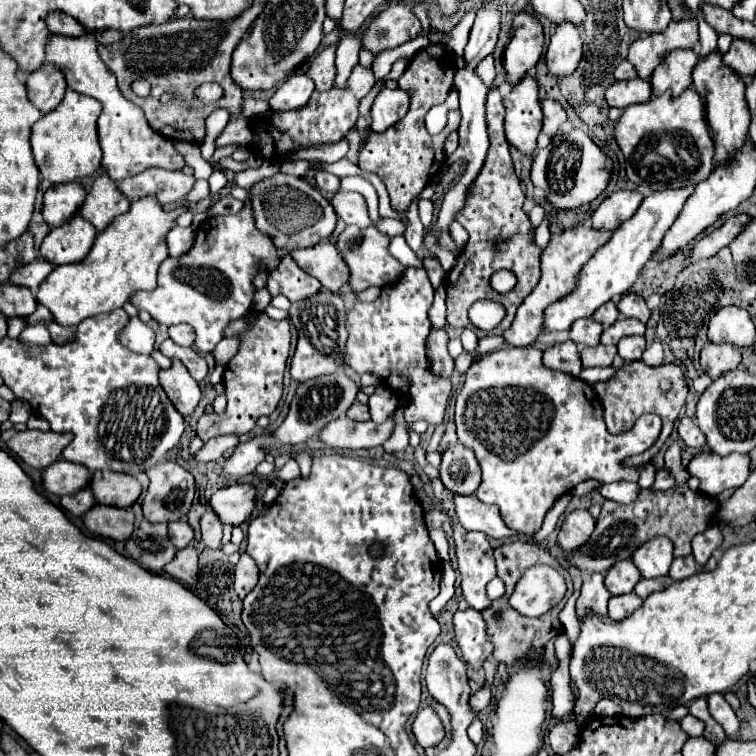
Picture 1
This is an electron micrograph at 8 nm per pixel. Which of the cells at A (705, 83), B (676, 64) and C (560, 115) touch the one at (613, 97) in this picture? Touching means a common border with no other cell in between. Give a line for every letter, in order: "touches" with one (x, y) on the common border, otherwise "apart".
A: apart
B: touches (652, 87)
C: apart

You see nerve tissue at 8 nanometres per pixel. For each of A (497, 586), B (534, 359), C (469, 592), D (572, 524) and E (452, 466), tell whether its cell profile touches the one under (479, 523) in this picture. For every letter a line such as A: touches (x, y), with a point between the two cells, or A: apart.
A: apart
B: touches (499, 513)
C: touches (469, 530)
D: apart
E: touches (465, 495)

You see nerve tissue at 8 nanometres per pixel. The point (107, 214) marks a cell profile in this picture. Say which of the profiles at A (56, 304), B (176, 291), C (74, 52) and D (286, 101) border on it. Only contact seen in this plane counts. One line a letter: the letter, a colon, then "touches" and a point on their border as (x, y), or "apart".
A: touches (114, 218)
B: apart
C: touches (111, 178)
D: apart

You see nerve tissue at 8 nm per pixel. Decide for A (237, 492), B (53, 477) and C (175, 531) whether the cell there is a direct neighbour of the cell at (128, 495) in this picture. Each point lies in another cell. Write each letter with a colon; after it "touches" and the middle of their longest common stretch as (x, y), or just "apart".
A: apart
B: touches (90, 479)
C: apart

